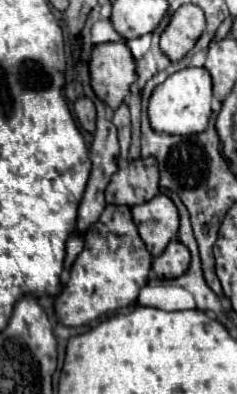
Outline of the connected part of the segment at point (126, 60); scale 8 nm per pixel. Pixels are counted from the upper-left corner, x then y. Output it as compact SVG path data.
M106 42L106 44L94 46L92 56L90 56L90 80L92 80L92 88L96 96L102 102L106 102L112 110L116 110L122 104L124 96L130 92L132 82L138 80L136 62L130 48L124 42Z

